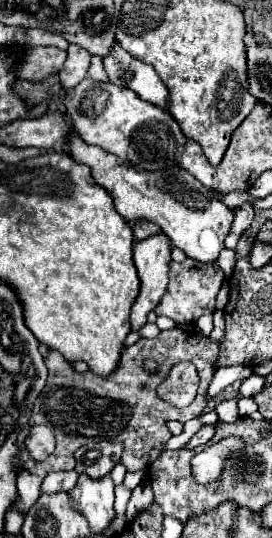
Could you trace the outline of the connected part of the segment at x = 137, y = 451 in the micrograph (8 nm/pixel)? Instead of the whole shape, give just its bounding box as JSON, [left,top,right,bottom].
[22,327,220,479]

